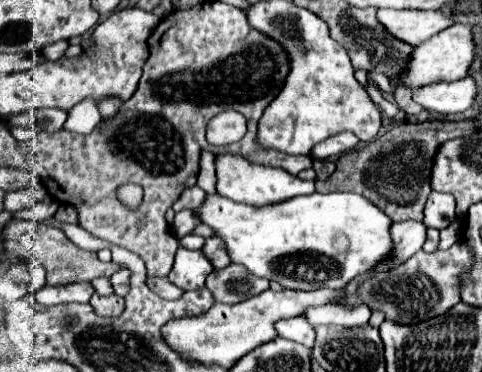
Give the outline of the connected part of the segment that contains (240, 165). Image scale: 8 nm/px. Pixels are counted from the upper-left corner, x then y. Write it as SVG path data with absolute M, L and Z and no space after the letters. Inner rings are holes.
M219 154L215 158L215 168L217 168L217 192L235 202L263 206L263 204L283 202L283 200L289 200L289 198L295 198L301 194L315 192L313 182L301 180L301 178L285 172L283 168L253 164L249 160L243 160L243 156L235 156L235 154Z

